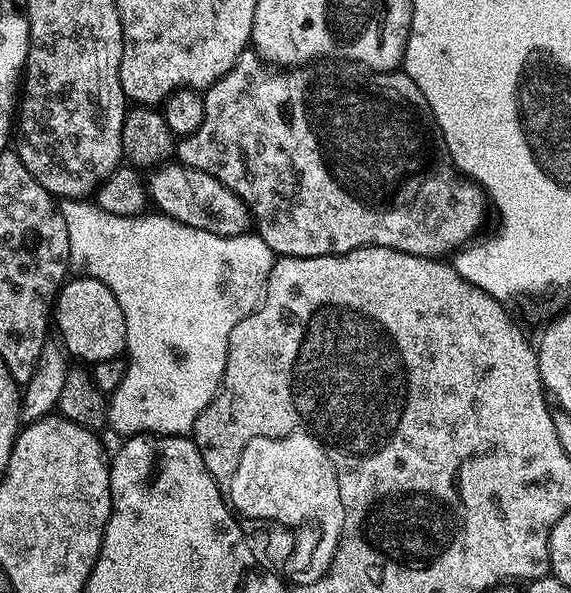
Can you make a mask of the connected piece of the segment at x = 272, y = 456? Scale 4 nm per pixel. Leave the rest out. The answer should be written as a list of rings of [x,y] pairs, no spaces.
[[[305,430],[276,438],[252,438],[240,454],[236,474],[228,486],[228,500],[235,511],[240,514],[247,512],[250,516],[273,516],[277,520],[302,520],[306,516],[318,516],[318,520],[323,520],[328,526],[342,524],[344,518],[334,463],[328,458],[322,441]]]

